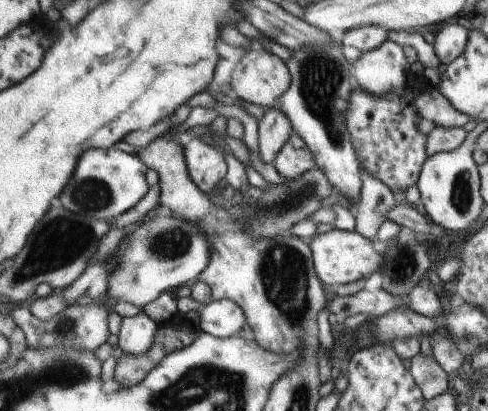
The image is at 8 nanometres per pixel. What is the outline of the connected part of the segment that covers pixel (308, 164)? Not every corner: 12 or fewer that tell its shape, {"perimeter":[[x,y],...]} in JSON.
{"perimeter":[[297,133],[289,136],[273,164],[286,180],[317,167]]}

